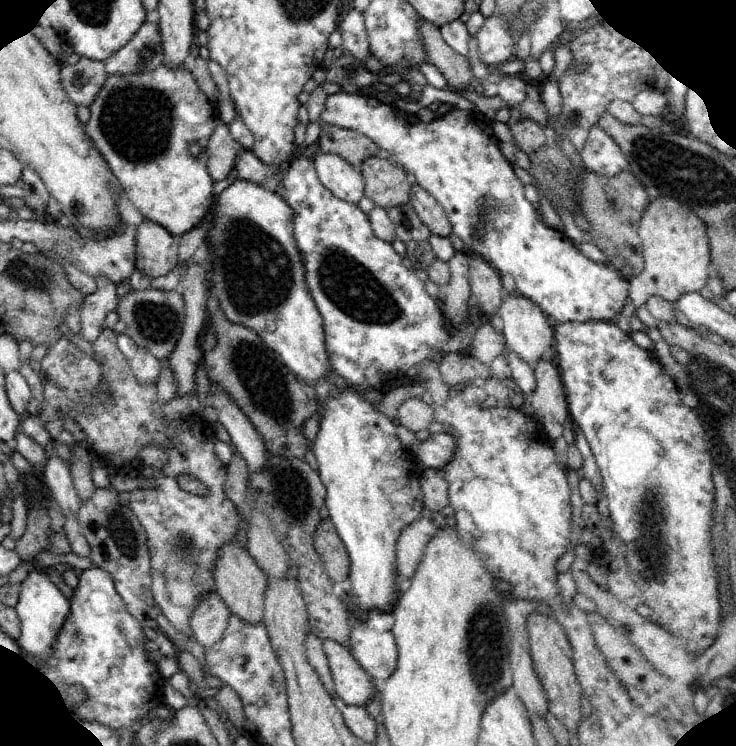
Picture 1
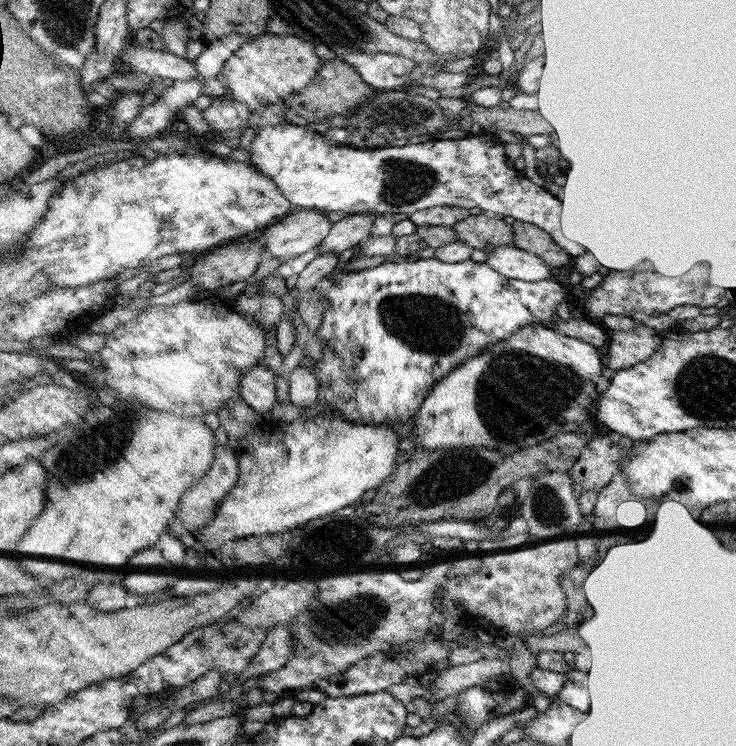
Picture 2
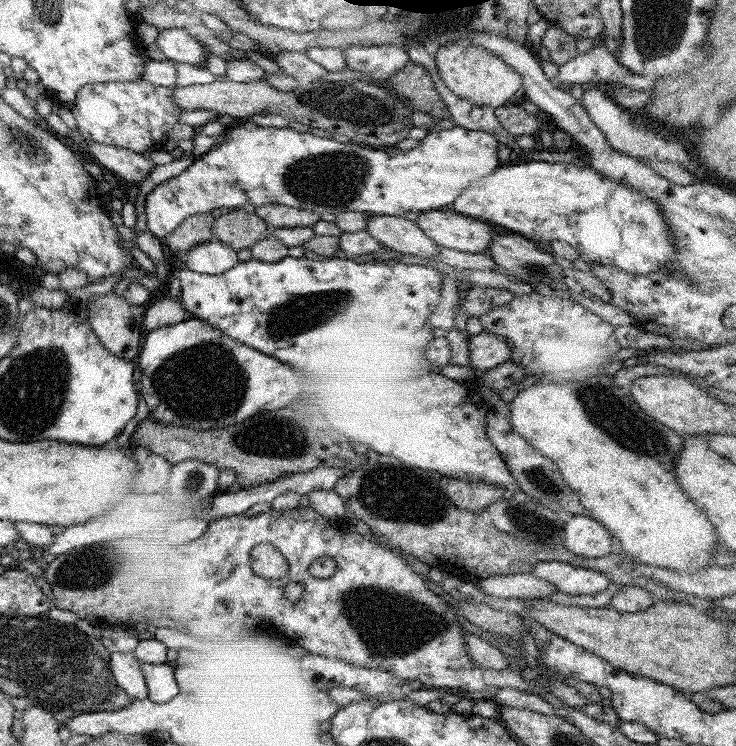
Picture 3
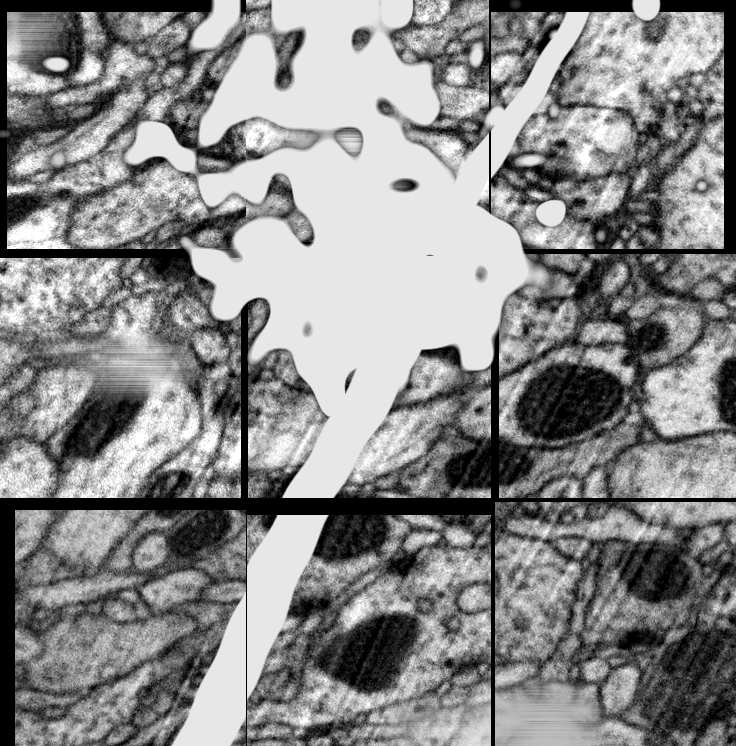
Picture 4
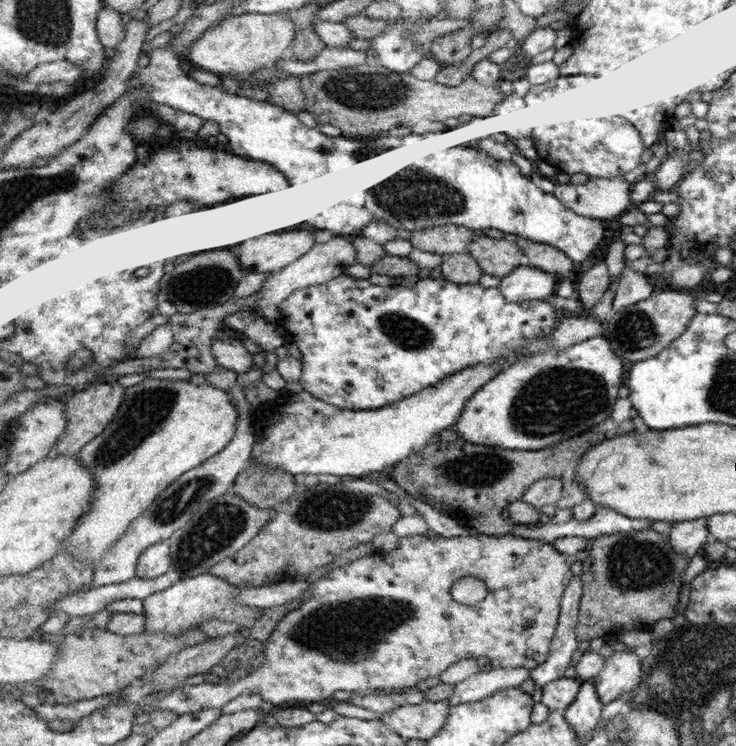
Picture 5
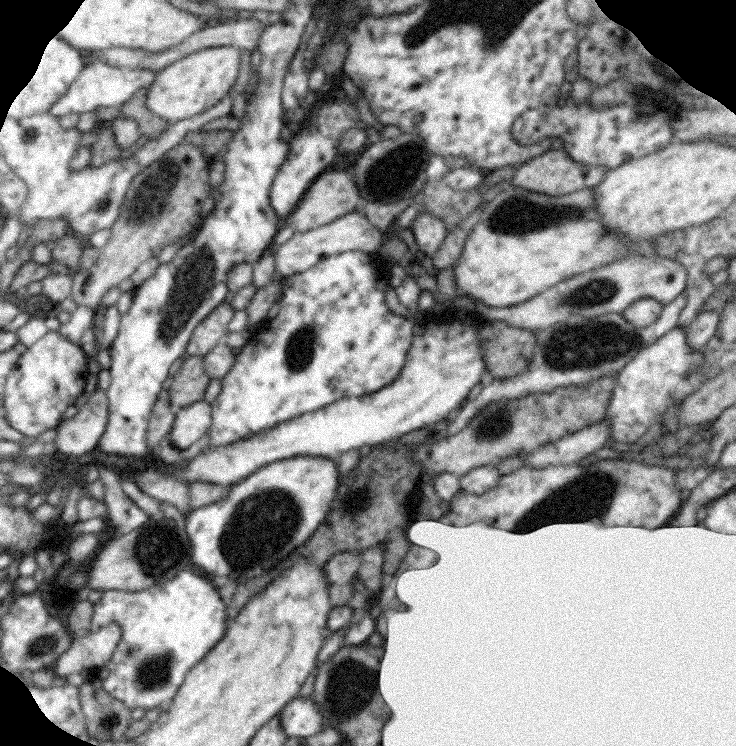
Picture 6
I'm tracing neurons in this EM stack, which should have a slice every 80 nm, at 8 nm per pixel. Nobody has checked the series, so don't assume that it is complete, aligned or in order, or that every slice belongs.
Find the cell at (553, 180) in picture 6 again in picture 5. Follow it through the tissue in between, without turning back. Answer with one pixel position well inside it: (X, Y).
(90, 411)

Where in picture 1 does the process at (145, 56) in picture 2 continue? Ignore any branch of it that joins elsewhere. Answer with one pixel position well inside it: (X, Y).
(704, 312)

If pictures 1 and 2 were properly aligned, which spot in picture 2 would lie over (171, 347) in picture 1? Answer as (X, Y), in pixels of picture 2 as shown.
(522, 523)

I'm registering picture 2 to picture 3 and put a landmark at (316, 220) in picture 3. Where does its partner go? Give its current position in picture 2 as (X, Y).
(409, 219)

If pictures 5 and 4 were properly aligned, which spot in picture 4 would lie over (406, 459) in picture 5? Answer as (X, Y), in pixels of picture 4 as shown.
(419, 459)

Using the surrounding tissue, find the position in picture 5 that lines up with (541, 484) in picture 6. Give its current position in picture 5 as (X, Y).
(351, 585)

